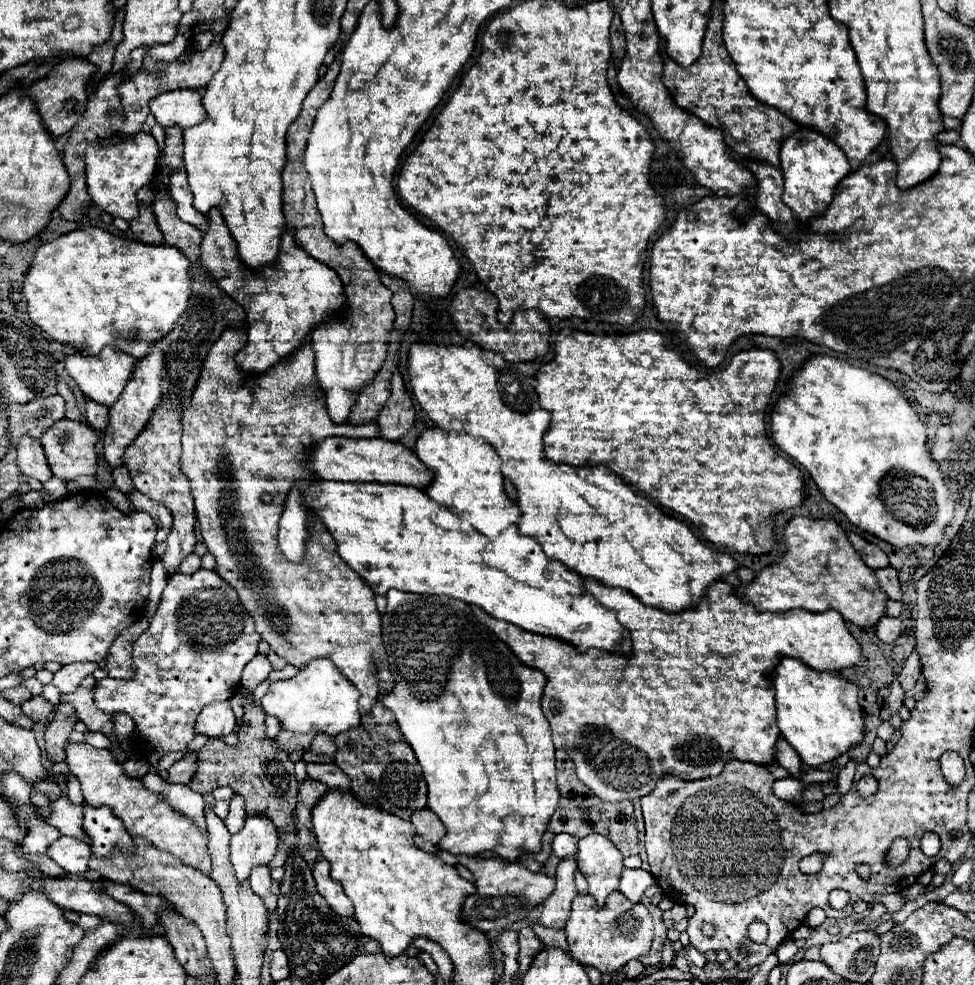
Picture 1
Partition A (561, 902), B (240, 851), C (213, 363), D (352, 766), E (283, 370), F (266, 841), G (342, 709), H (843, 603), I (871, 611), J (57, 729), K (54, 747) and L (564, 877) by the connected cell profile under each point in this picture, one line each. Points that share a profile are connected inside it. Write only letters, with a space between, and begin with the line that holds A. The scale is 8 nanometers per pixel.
A L
B F
C E
D
G
H I
J K

